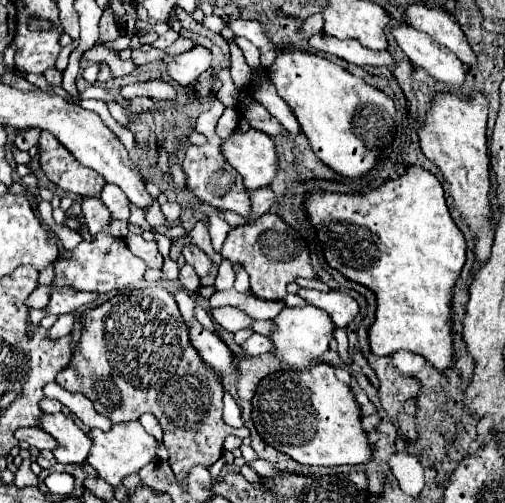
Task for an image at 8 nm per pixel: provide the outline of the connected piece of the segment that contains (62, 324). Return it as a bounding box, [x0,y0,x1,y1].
[48,313,76,339]

